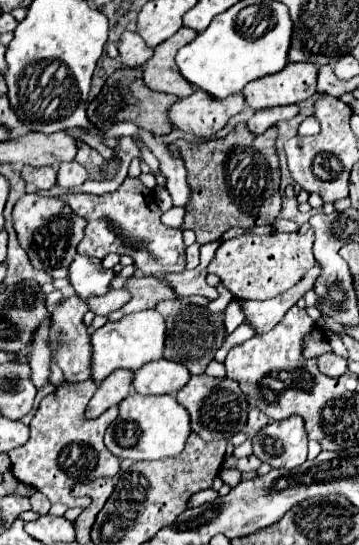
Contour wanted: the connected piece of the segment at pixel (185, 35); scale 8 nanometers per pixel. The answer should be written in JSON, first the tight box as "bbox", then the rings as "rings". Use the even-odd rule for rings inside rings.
{"bbox":[141,27,197,99],"rings":[[[183,27],[171,39],[163,41],[153,51],[153,57],[141,67],[143,83],[153,91],[175,95],[179,99],[191,95],[195,91],[195,87],[191,87],[191,83],[187,83],[183,77],[179,77],[179,69],[175,65],[175,55],[183,45],[187,45],[195,37],[197,37],[197,31]]]}

